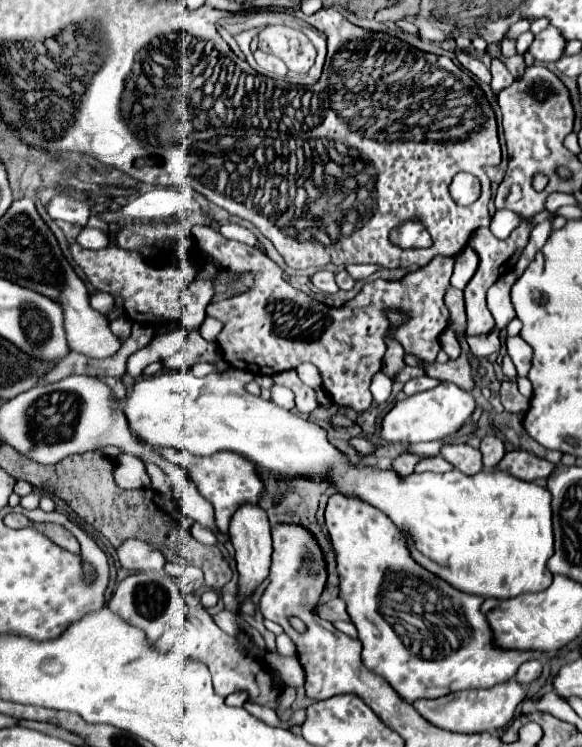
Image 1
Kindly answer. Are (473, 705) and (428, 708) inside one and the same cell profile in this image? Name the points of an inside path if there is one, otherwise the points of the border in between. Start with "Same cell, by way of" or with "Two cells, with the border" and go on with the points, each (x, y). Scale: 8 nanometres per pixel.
Same cell, by way of (451, 710)

